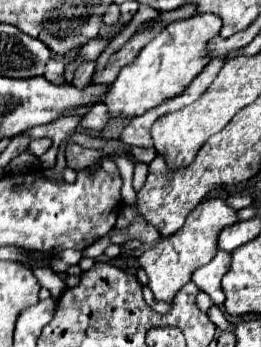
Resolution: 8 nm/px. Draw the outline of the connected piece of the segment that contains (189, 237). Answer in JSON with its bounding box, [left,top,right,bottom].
[139,199,237,301]

